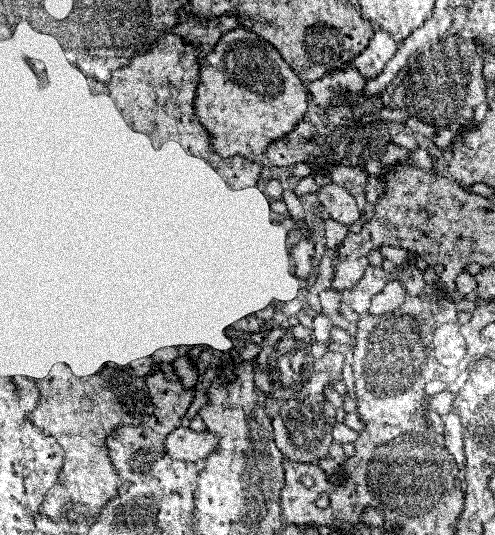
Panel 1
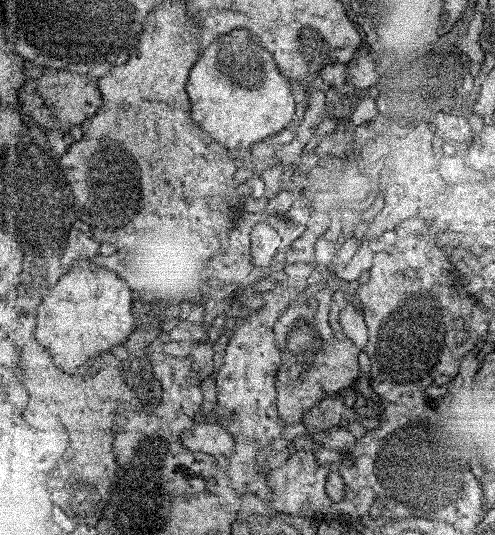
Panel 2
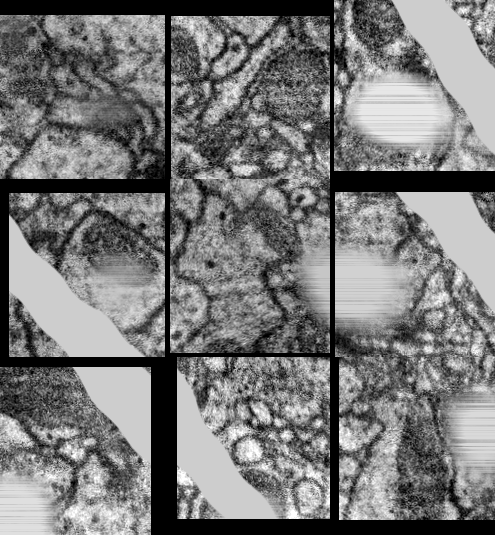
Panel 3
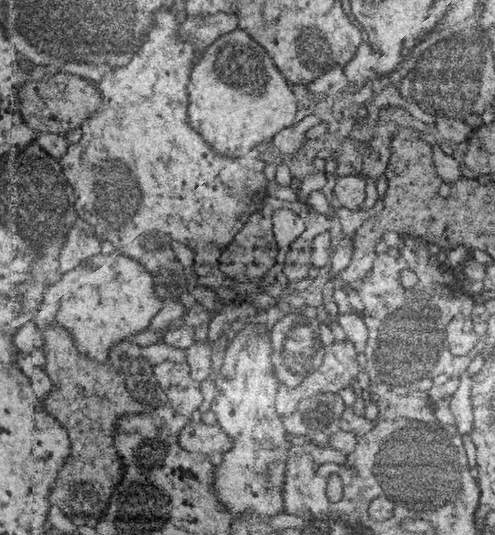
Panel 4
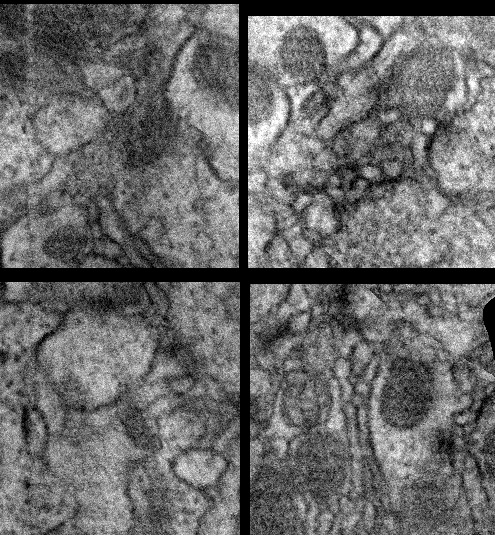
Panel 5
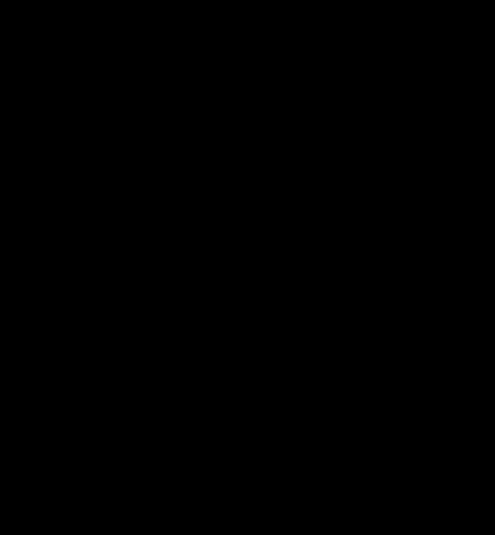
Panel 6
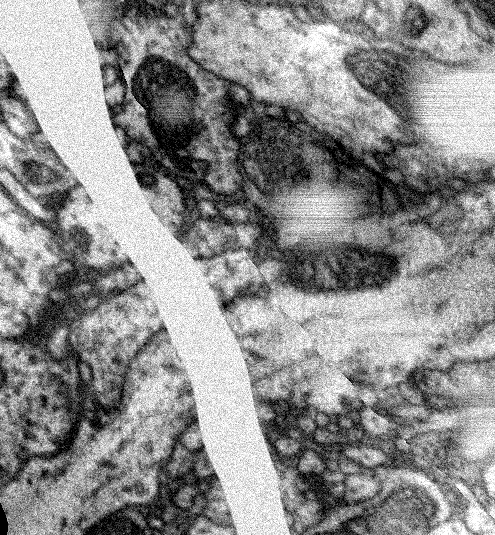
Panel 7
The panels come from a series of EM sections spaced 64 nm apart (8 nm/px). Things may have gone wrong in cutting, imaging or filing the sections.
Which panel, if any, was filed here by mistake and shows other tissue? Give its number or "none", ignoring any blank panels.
7

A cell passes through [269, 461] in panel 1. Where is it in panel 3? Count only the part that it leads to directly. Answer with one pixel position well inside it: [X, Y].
[403, 500]

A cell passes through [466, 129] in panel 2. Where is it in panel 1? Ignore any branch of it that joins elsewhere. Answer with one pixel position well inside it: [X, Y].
[445, 138]

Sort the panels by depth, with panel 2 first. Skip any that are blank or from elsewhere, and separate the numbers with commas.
2, 4, 1, 3, 5

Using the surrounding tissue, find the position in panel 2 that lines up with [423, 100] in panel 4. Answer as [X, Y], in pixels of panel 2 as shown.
[400, 116]

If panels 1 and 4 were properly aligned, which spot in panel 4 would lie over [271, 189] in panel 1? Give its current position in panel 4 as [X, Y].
[282, 181]

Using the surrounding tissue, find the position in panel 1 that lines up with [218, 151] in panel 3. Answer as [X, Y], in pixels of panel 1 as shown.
[361, 148]

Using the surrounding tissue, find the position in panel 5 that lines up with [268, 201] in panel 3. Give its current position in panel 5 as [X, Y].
[131, 391]

